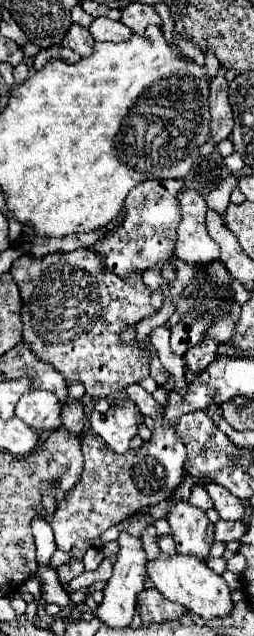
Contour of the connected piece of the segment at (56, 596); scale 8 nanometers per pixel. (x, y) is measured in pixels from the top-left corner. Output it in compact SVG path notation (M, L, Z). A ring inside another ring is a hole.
M47 566L44 568L39 568L35 575L45 580L45 590L42 593L43 599L50 601L51 604L56 602L56 605L64 605L64 607L70 604L69 595L62 589L62 586L58 581L56 570L52 569L50 566Z

